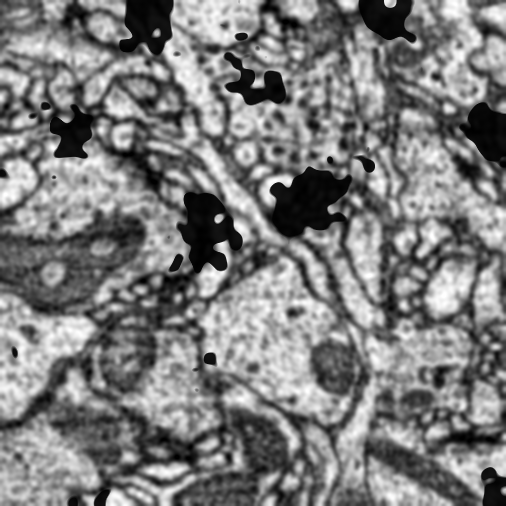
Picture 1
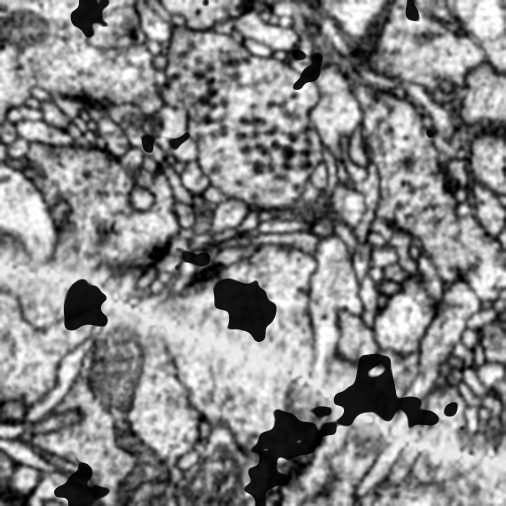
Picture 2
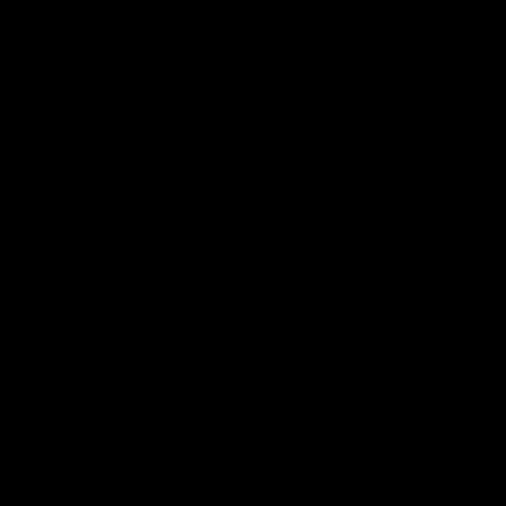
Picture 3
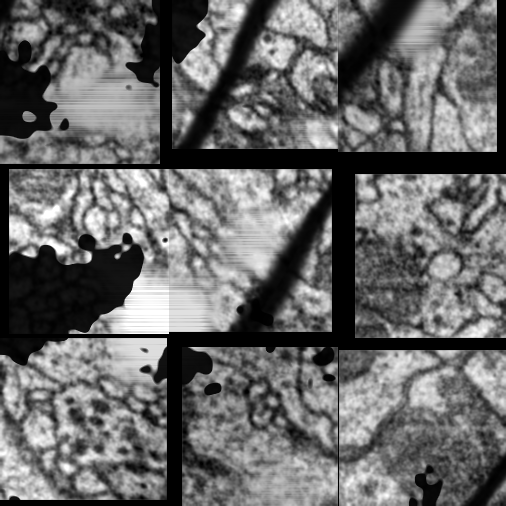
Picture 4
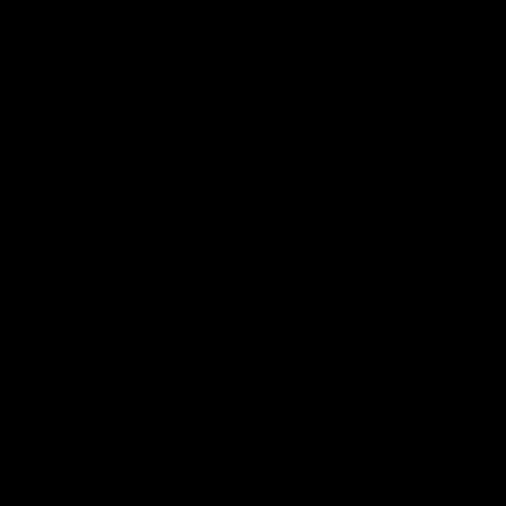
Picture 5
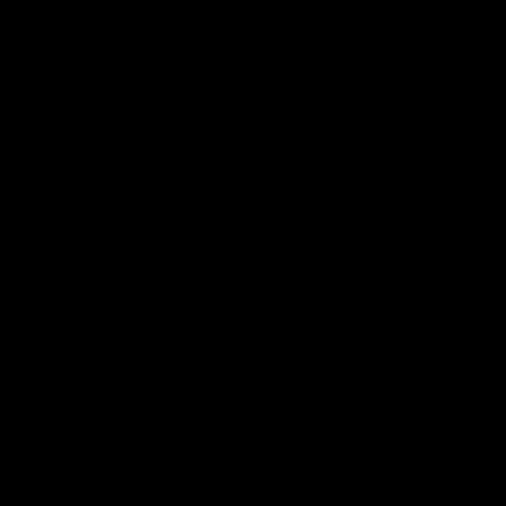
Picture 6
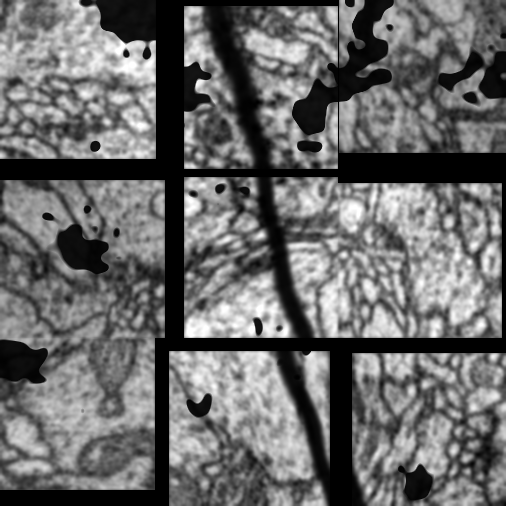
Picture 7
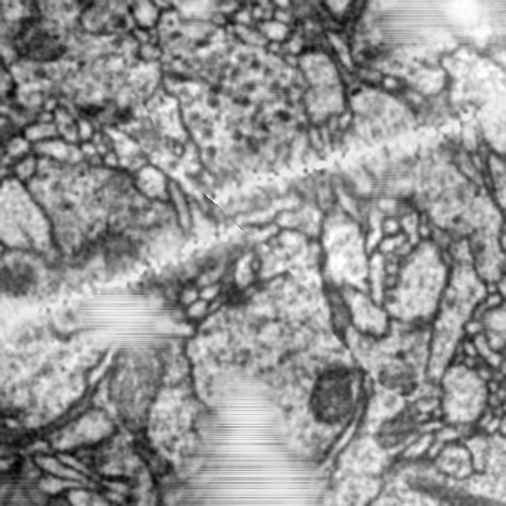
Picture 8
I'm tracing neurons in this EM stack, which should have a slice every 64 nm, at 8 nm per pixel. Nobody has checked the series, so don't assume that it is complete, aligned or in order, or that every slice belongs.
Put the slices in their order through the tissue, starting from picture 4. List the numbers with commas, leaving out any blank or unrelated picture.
4, 1, 8, 2, 7

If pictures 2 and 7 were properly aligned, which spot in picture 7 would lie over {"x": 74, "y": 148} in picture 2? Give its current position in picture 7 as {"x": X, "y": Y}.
{"x": 84, "y": 128}

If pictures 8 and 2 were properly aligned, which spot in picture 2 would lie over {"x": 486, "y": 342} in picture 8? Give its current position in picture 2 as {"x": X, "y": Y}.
{"x": 479, "y": 359}

